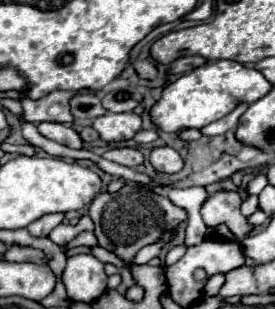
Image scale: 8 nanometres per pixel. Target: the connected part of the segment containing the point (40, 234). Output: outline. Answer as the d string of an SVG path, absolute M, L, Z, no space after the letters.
M46 214L46 216L38 218L36 222L28 224L26 230L28 230L32 236L36 236L36 238L44 238L44 236L48 236L50 230L52 230L54 226L58 226L62 220L64 220L64 214Z

